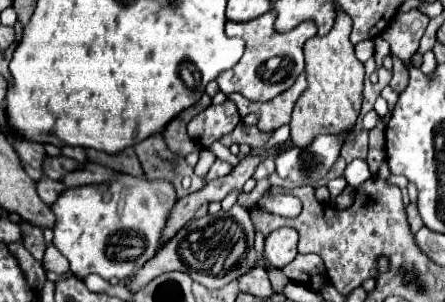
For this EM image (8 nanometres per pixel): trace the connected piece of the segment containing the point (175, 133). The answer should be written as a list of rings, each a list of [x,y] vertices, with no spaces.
[[[205,93],[193,107],[185,109],[179,117],[173,119],[173,123],[169,123],[169,125],[165,127],[165,131],[163,131],[165,141],[167,141],[169,147],[175,149],[177,155],[183,155],[183,157],[185,157],[185,155],[189,155],[191,151],[197,151],[197,149],[199,149],[199,145],[187,135],[187,123],[189,123],[197,113],[201,113],[203,109],[207,109],[209,105],[211,105],[211,97]]]

